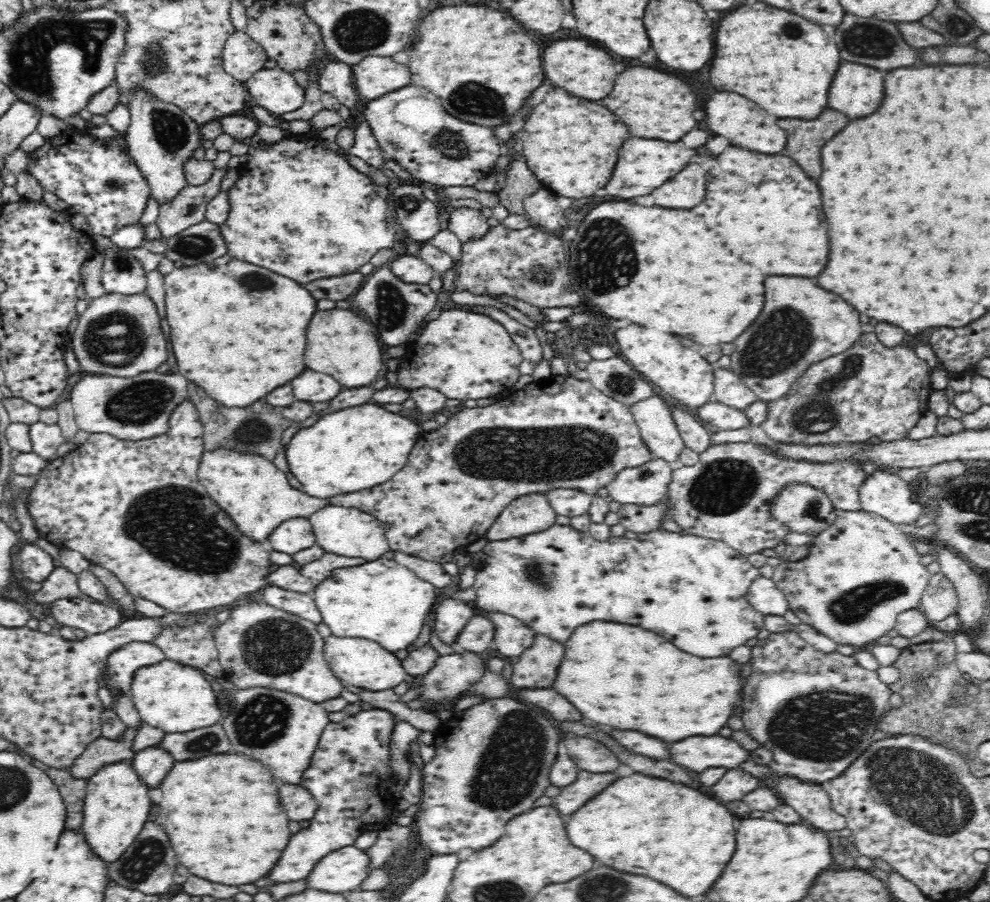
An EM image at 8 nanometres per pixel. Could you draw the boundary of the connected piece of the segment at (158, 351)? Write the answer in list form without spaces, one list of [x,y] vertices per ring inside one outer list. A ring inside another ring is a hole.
[[[147,293],[107,294],[89,300],[87,309],[78,316],[78,325],[69,343],[79,366],[89,373],[130,378],[155,371],[166,362],[166,340],[160,328],[156,305]]]

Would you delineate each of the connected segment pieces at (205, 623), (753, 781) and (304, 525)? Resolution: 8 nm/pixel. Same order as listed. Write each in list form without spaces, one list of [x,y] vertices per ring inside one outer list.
[[[206,615],[193,625],[166,625],[153,643],[165,654],[165,658],[179,662],[210,676],[224,674],[214,642],[216,615]]]
[[[728,770],[724,774],[724,778],[712,786],[714,796],[718,796],[720,800],[732,802],[732,800],[740,800],[744,794],[756,790],[760,786],[760,780],[746,774],[744,770]]]
[[[293,518],[282,522],[269,536],[267,544],[278,552],[294,553],[315,545],[315,535],[307,518]]]

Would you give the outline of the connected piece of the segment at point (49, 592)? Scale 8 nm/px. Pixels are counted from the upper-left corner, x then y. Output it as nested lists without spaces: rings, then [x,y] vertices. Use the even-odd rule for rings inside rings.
[[[56,567],[38,591],[34,591],[34,598],[40,604],[53,603],[58,599],[74,599],[82,594],[78,586],[77,576],[67,568]]]

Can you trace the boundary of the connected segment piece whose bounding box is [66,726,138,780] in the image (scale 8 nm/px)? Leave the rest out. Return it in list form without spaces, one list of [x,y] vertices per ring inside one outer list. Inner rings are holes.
[[[126,726],[124,736],[120,736],[118,740],[108,740],[100,736],[90,742],[86,750],[66,768],[70,776],[87,780],[104,766],[120,760],[132,760],[136,752],[132,751],[131,746],[137,731],[138,728]]]

